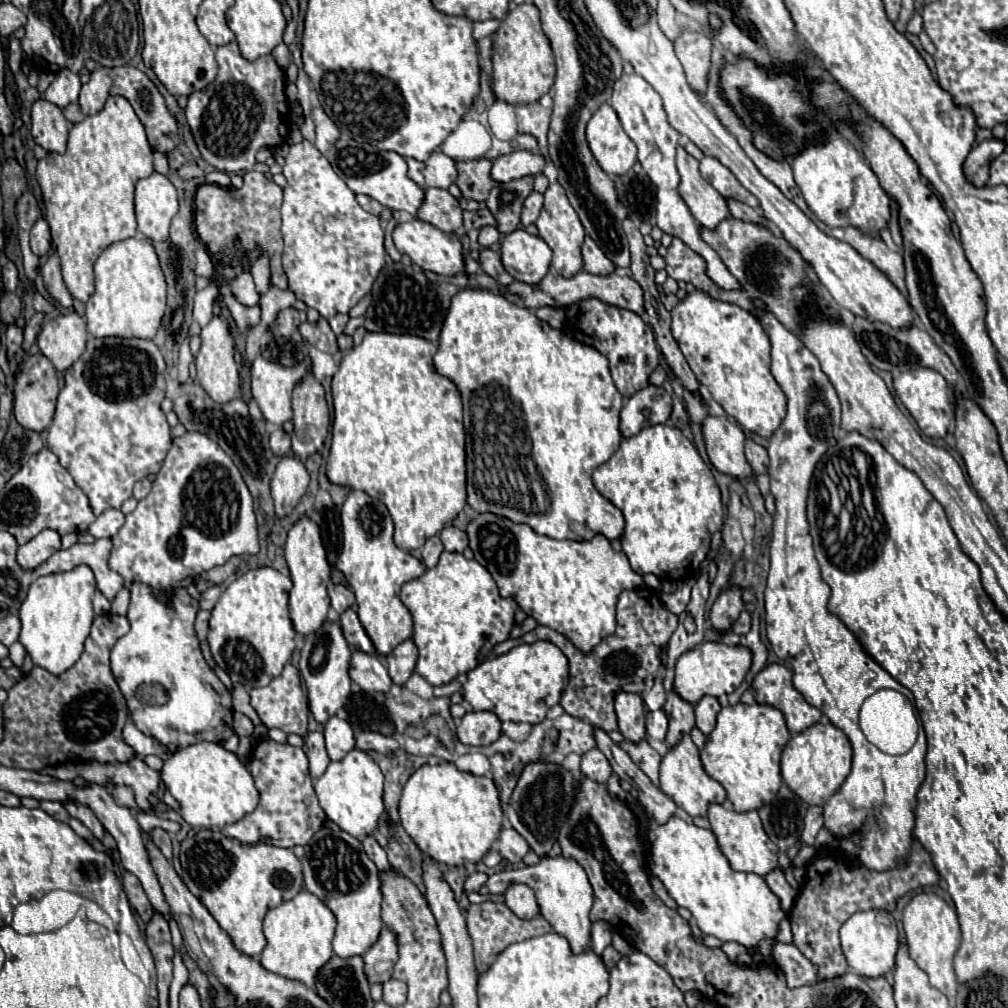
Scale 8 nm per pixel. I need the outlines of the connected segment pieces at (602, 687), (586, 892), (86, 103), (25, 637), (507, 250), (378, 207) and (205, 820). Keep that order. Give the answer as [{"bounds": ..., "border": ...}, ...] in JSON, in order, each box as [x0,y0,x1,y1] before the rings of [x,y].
[{"bounds":[492,588,678,732],"border":[[[636,588],[636,590],[624,590],[620,594],[616,620],[618,620],[616,632],[604,638],[604,642],[600,642],[596,650],[592,650],[592,654],[586,654],[586,656],[572,642],[568,642],[568,638],[564,638],[562,634],[556,634],[546,626],[536,626],[532,632],[524,634],[522,638],[496,644],[492,650],[492,656],[502,656],[514,646],[532,644],[536,640],[548,640],[556,644],[570,664],[570,676],[562,692],[560,706],[564,708],[564,712],[572,714],[574,718],[584,716],[592,726],[602,728],[604,732],[614,732],[618,730],[618,722],[616,722],[612,698],[620,690],[632,690],[632,682],[646,682],[648,676],[652,678],[656,676],[656,666],[660,664],[660,660],[656,662],[656,656],[660,654],[662,646],[666,646],[672,632],[676,630],[678,616],[664,608],[660,596],[654,590]]]},{"bounds":[480,856,594,954],"border":[[[544,856],[536,866],[526,866],[526,868],[518,868],[518,870],[492,874],[488,878],[488,882],[480,888],[480,892],[482,894],[500,894],[510,884],[526,884],[534,890],[542,916],[548,920],[548,924],[552,926],[552,930],[556,934],[560,934],[568,940],[574,954],[582,954],[590,948],[590,944],[592,944],[590,910],[592,910],[594,894],[592,894],[590,882],[586,878],[586,872],[578,862],[568,860],[564,856],[558,856],[558,858]]]},{"bounds":[80,66,180,156],"border":[[[122,66],[122,68],[98,68],[90,74],[90,82],[82,86],[82,92],[80,92],[80,108],[86,116],[92,116],[96,112],[100,112],[106,104],[106,100],[116,94],[116,96],[124,96],[136,116],[140,118],[142,126],[146,128],[146,136],[148,136],[148,142],[154,150],[162,152],[164,156],[168,156],[172,150],[178,148],[180,144],[180,132],[178,132],[178,122],[176,118],[168,112],[166,108],[166,102],[162,98],[162,94],[158,92],[156,84],[144,74],[140,72],[138,68],[132,68],[132,66]]]},{"bounds":[20,566,96,676],"border":[[[76,566],[70,572],[40,576],[32,582],[26,600],[20,606],[20,642],[32,658],[34,666],[62,676],[70,670],[84,650],[84,640],[92,626],[92,596],[96,592],[94,574],[88,566]]]},{"bounds":[502,230,552,286],"border":[[[514,230],[502,240],[502,264],[514,280],[530,286],[538,284],[548,274],[550,258],[552,250],[548,244],[526,230]]]},{"bounds":[356,196,384,216],"border":[[[356,196],[358,198],[358,204],[368,212],[368,214],[372,214],[372,216],[380,216],[382,214],[382,210],[384,210],[384,206],[380,204],[380,202],[376,202],[376,200],[372,200],[372,198],[368,198],[368,196]]]},{"bounds":[160,742,260,830],"border":[[[198,742],[174,752],[172,758],[164,762],[160,774],[166,788],[180,804],[180,816],[194,830],[236,824],[246,814],[252,814],[260,802],[252,774],[240,764],[236,754],[214,742]]]}]

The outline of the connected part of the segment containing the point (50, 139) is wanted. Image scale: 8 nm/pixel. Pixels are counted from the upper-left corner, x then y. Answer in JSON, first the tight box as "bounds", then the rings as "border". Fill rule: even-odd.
{"bounds":[32,100,70,154],"border":[[[36,100],[32,106],[32,138],[38,146],[42,146],[46,152],[64,154],[66,142],[68,142],[68,126],[70,122],[64,118],[62,110],[48,102],[48,100]]]}

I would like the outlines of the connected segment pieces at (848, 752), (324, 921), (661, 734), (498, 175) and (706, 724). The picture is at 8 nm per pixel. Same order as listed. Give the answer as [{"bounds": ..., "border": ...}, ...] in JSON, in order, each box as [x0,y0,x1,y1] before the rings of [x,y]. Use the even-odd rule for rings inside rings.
[{"bounds":[782,722,852,806],"border":[[[818,722],[800,734],[794,734],[782,752],[782,778],[784,784],[804,798],[806,804],[824,806],[828,798],[848,778],[852,766],[852,746],[848,736],[830,722]]]},{"bounds":[260,890,336,988],"border":[[[302,890],[296,898],[280,904],[278,908],[268,910],[264,918],[264,936],[268,940],[260,964],[284,978],[302,982],[308,988],[314,988],[318,970],[332,958],[332,938],[336,930],[336,918],[314,894]]]},{"bounds":[646,710,668,740],"border":[[[656,710],[656,712],[648,712],[646,714],[646,734],[652,740],[666,740],[666,732],[668,732],[668,718],[664,714],[664,710]]]},{"bounds":[492,150,546,182],"border":[[[516,150],[506,156],[498,156],[492,164],[492,178],[498,182],[510,182],[526,176],[536,176],[544,170],[546,160],[540,152]]]},{"bounds":[696,696,720,736],"border":[[[704,696],[698,704],[696,704],[696,728],[708,736],[714,726],[716,726],[716,716],[720,712],[720,704],[716,698],[712,696]]]}]

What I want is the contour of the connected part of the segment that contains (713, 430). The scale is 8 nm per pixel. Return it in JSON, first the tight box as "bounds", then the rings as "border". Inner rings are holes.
{"bounds":[702,416,754,480],"border":[[[708,416],[702,422],[702,434],[712,466],[728,476],[746,480],[754,476],[752,466],[744,456],[746,436],[742,428],[728,416]]]}

